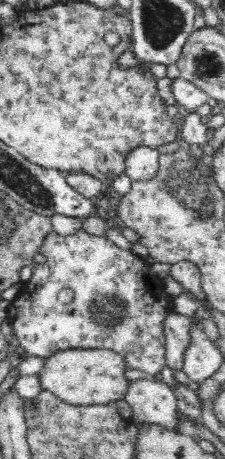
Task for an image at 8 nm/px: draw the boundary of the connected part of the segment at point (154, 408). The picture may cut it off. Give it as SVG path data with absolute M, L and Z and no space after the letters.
M136 380L130 382L125 401L130 405L133 417L139 424L161 426L178 432L181 418L172 391L162 381Z

